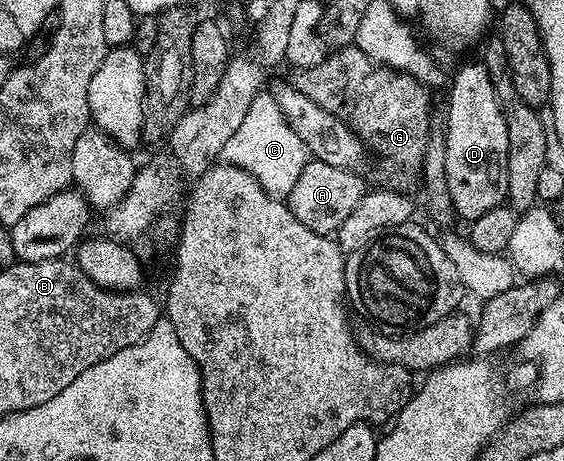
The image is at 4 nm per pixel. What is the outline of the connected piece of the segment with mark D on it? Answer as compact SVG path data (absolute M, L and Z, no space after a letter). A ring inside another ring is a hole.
M485 61L466 62L454 74L454 83L450 86L450 103L444 109L446 131L446 155L444 172L447 173L448 190L454 213L459 219L473 220L492 212L492 208L503 205L506 197L506 161L508 152L508 132L502 115L502 105L498 102L492 88L490 73L486 70Z

